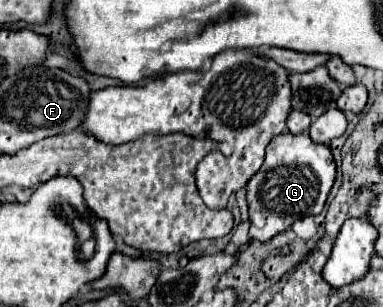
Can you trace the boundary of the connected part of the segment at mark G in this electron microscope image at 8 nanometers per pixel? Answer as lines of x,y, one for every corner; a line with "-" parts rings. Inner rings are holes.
281,134
267,146
263,166
247,184
249,204
249,236
253,240
269,240
287,230
295,220
315,216
323,210
325,198
335,182
335,162
327,144
315,144
309,134

